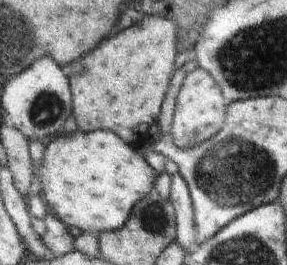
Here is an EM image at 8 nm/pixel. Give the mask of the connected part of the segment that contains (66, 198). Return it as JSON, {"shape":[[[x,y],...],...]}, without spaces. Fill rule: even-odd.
{"shape":[[[80,130],[58,136],[50,144],[46,142],[42,164],[35,168],[36,174],[42,183],[41,192],[46,197],[47,206],[50,206],[53,214],[66,226],[76,226],[82,233],[115,231],[124,226],[131,216],[135,204],[151,192],[154,178],[154,170],[148,166],[144,157],[132,150],[127,142],[118,138],[112,132],[90,132],[84,134]]]}

